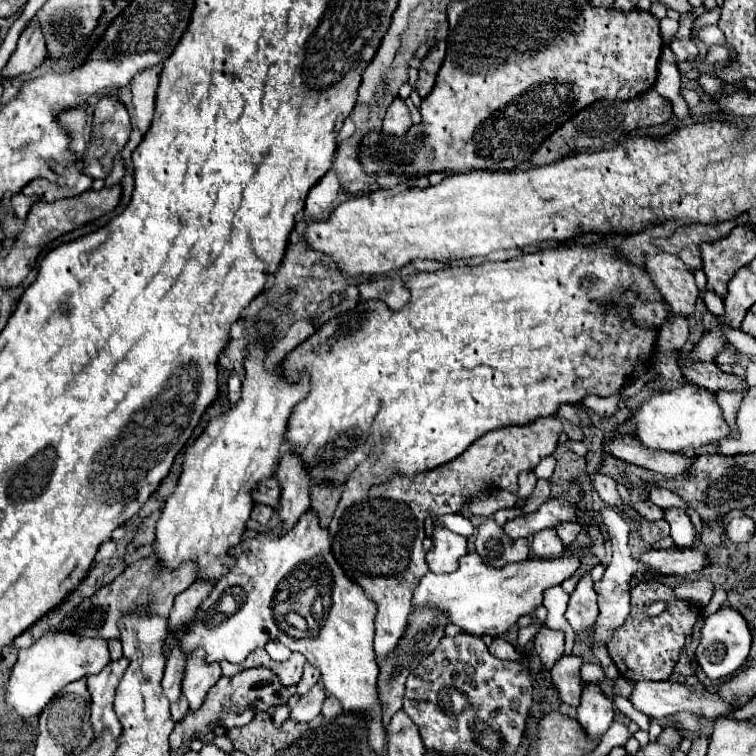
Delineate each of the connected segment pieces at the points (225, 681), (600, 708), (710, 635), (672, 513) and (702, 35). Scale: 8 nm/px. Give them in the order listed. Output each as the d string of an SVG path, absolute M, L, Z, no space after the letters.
M264 667L240 671L234 677L222 677L208 691L206 701L200 709L196 709L196 713L188 713L180 723L176 723L176 727L170 735L170 751L178 751L180 747L188 745L194 737L204 735L208 731L214 731L218 726L232 728L248 725L250 719L258 711L264 711L270 705L284 705L294 693L296 693L296 687L280 685L280 681L276 681L276 675Z
M588 683L588 687L582 691L582 703L578 707L578 723L582 725L584 733L588 735L588 739L596 741L608 731L612 721L612 701L594 683Z
M722 607L714 615L710 615L704 623L702 641L696 649L696 661L702 667L702 671L706 673L706 677L716 681L716 679L732 675L746 661L746 657L750 653L750 645L752 645L752 635L750 635L750 629L748 629L744 617L730 607Z
M664 509L664 519L670 523L670 537L678 547L696 547L698 531L684 509Z
M692 25L692 33L706 43L706 47L714 47L714 45L724 45L726 47L726 41L724 41L724 33L716 27L716 25L704 25L704 27L694 27Z

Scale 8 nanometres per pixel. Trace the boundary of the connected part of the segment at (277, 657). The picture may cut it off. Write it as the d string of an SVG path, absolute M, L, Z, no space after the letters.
M270 641L270 643L266 645L266 651L268 651L268 655L270 655L274 661L286 661L286 659L292 655L292 651L288 651L286 645L282 645L282 643L278 643L278 641Z

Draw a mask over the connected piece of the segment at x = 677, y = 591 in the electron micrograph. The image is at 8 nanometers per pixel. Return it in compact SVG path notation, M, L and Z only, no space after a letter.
M694 579L694 581L684 581L676 587L672 587L674 599L676 601L686 601L698 607L706 607L714 595L714 583L708 579Z

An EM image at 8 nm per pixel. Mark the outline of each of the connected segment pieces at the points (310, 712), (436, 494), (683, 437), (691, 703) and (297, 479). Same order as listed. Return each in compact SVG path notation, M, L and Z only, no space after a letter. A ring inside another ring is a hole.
M314 685L314 687L298 701L298 705L290 709L290 719L294 719L294 721L304 721L304 723L312 721L314 717L320 715L320 709L322 709L324 699L326 699L324 689L322 689L320 685Z
M540 417L526 425L508 425L482 435L460 457L456 457L448 465L440 465L440 469L432 469L432 473L422 473L416 477L390 477L388 481L378 483L378 479L374 479L372 473L368 473L368 465L360 465L360 469L356 469L356 473L348 477L336 513L330 521L332 553L344 569L344 573L348 575L348 579L358 583L368 595L368 599L374 601L378 607L373 640L374 653L378 659L388 657L404 637L410 615L412 585L416 585L416 581L420 581L420 577L424 577L424 573L430 571L426 563L426 551L422 549L422 541L426 537L424 519L428 516L438 517L457 513L462 505L462 499L476 491L506 489L516 493L518 475L522 471L532 471L544 457L550 457L556 449L560 433L562 425L556 417Z
M682 383L674 389L650 395L636 409L632 409L632 421L636 425L636 437L646 447L662 451L680 451L686 447L698 449L730 433L716 397L708 389L696 387L692 383Z
M636 681L628 701L652 719L672 717L680 709L704 709L704 717L712 719L728 715L732 709L724 709L720 701L700 701L704 691L688 691L680 683L672 681Z
M282 453L274 477L280 483L280 503L274 509L278 515L278 529L288 531L310 507L310 485L300 473L300 461Z

